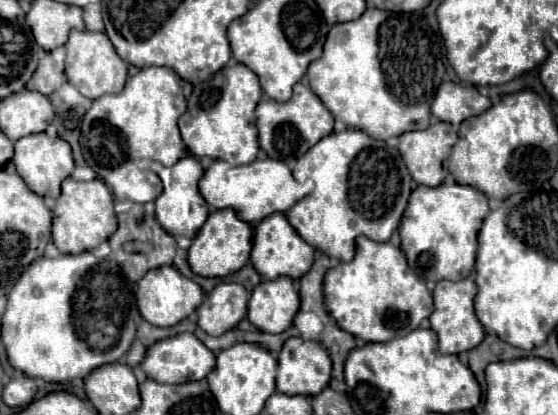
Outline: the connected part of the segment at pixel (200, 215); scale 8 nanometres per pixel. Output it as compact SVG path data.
M182 157L172 167L158 167L158 175L164 183L164 191L156 199L156 219L162 225L162 229L174 237L184 235L194 239L210 213L204 197L198 193L198 181L202 179L202 173L204 173L202 163L196 157Z

